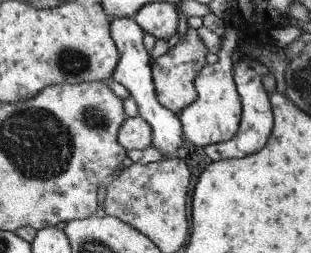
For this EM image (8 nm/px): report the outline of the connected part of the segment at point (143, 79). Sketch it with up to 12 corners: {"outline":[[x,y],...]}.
{"outline":[[132,17],[111,18],[118,52],[111,80],[136,102],[151,144],[170,159],[180,122],[156,101],[143,31]]}

